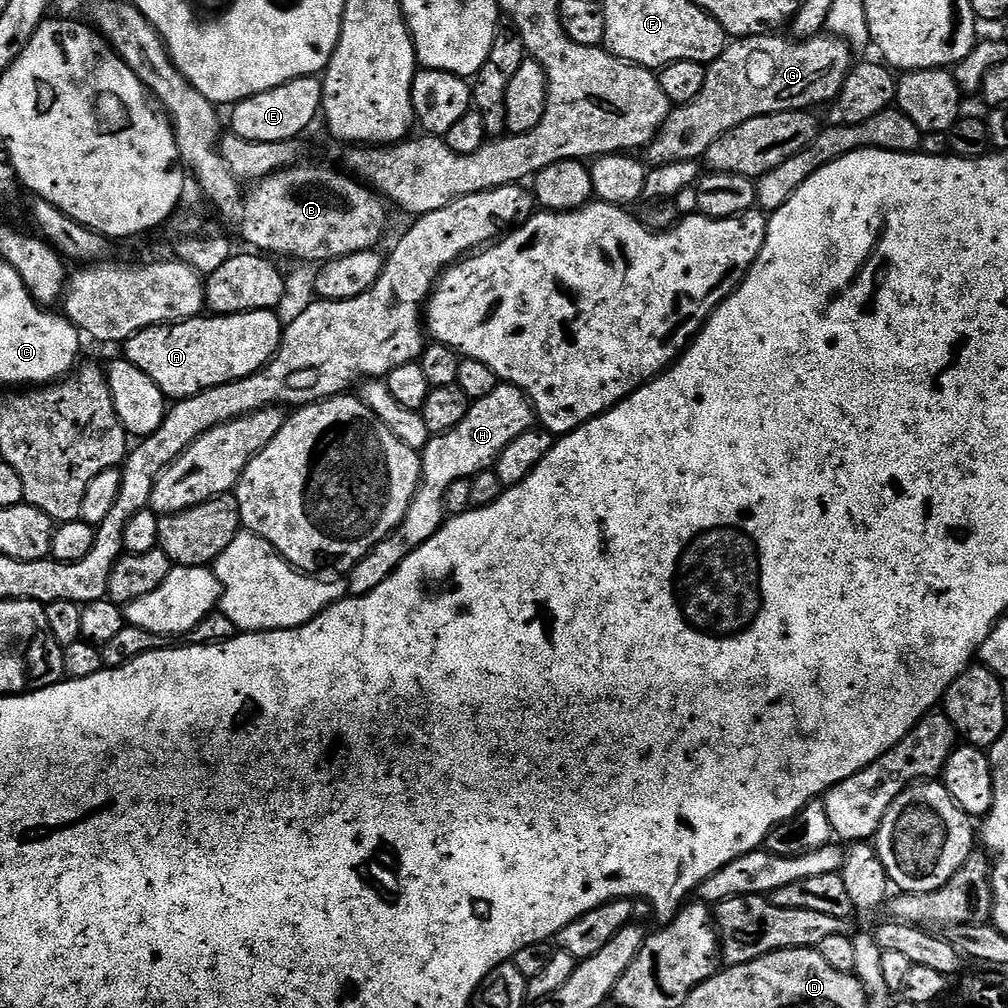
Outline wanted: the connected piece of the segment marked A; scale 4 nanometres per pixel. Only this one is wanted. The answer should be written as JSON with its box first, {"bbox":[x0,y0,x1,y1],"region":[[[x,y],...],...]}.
{"bbox":[123,310,282,401],"region":[[[272,310],[239,312],[233,316],[208,314],[194,320],[156,324],[152,328],[143,328],[141,332],[136,332],[131,338],[123,341],[123,355],[134,366],[138,366],[138,370],[142,370],[142,374],[146,374],[146,378],[150,378],[154,386],[158,386],[158,390],[162,390],[164,397],[173,401],[185,400],[187,396],[196,396],[202,390],[229,384],[260,371],[271,360],[280,345],[282,320],[280,324],[276,315],[277,313]]]}

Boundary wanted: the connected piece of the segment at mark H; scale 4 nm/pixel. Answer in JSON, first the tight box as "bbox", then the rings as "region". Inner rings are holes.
{"bbox":[346,382,534,596],"region":[[[500,382],[497,383],[494,394],[486,394],[486,398],[472,401],[471,410],[466,414],[466,418],[462,418],[462,422],[458,422],[458,426],[454,426],[454,430],[446,430],[442,434],[433,436],[424,451],[420,453],[420,481],[418,490],[410,502],[410,510],[406,510],[406,518],[402,518],[400,525],[386,539],[378,542],[374,550],[365,554],[346,573],[348,596],[365,596],[370,594],[370,590],[378,590],[378,586],[382,586],[382,582],[386,582],[386,578],[390,578],[390,574],[394,574],[394,570],[398,570],[398,566],[402,566],[402,562],[406,562],[406,558],[410,558],[410,554],[418,550],[418,546],[422,546],[427,540],[434,538],[434,534],[438,534],[438,530],[444,525],[446,519],[444,510],[446,490],[450,490],[452,483],[459,480],[471,480],[478,473],[489,471],[502,454],[502,450],[506,450],[506,446],[510,446],[510,442],[518,438],[518,434],[526,434],[526,430],[530,430],[533,426],[534,413],[528,396],[521,388]]]}

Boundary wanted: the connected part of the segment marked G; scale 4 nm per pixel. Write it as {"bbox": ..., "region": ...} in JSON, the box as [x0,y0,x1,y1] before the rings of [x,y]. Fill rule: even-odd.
{"bbox":[646,34,854,166],"region":[[[769,34],[766,36],[745,36],[743,38],[733,39],[728,47],[724,49],[724,53],[722,53],[713,64],[707,65],[706,86],[702,90],[702,94],[698,94],[698,98],[694,98],[694,102],[673,107],[672,111],[669,112],[666,122],[656,131],[655,138],[648,144],[646,149],[647,163],[655,166],[658,164],[669,164],[670,162],[686,162],[687,160],[699,161],[707,154],[709,146],[714,142],[718,142],[718,138],[722,138],[722,134],[726,134],[730,130],[742,126],[742,122],[750,122],[750,118],[758,118],[762,114],[812,110],[815,109],[815,104],[831,105],[833,101],[835,101],[837,94],[842,90],[842,86],[848,77],[848,71],[852,69],[854,63],[854,57],[852,57],[852,55],[854,55],[853,49],[845,42],[845,40],[839,40],[837,36],[831,34],[821,34],[814,38],[810,38],[809,40],[798,40],[795,38],[783,40],[782,37],[783,35],[780,34]]]}

